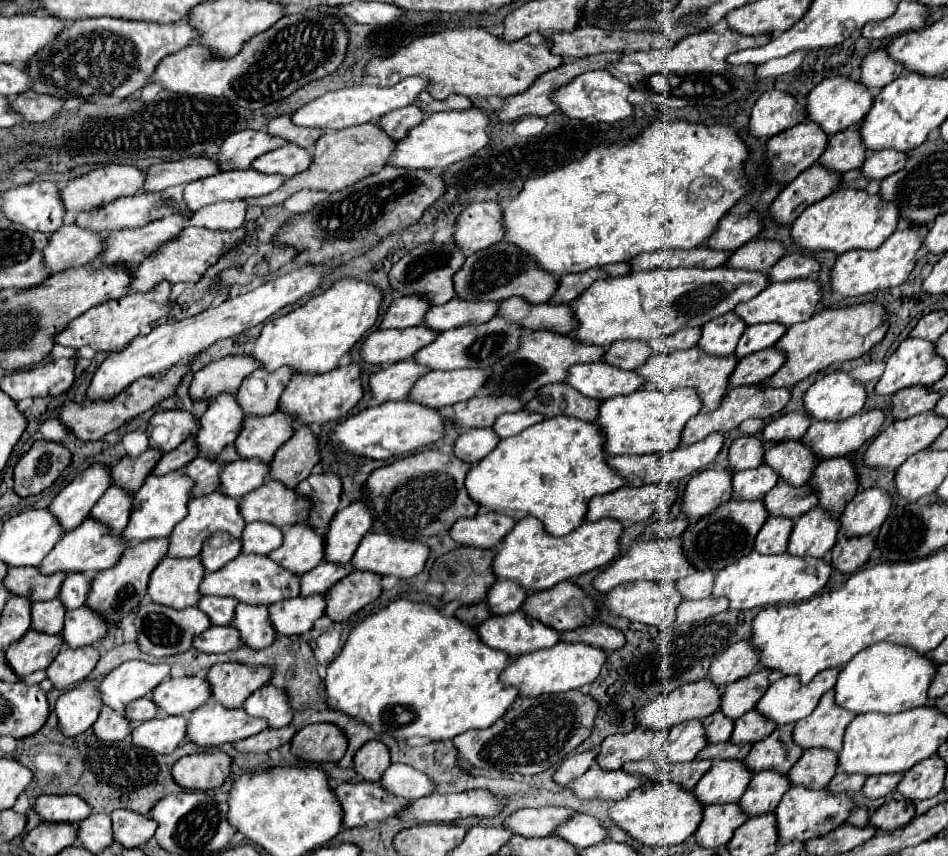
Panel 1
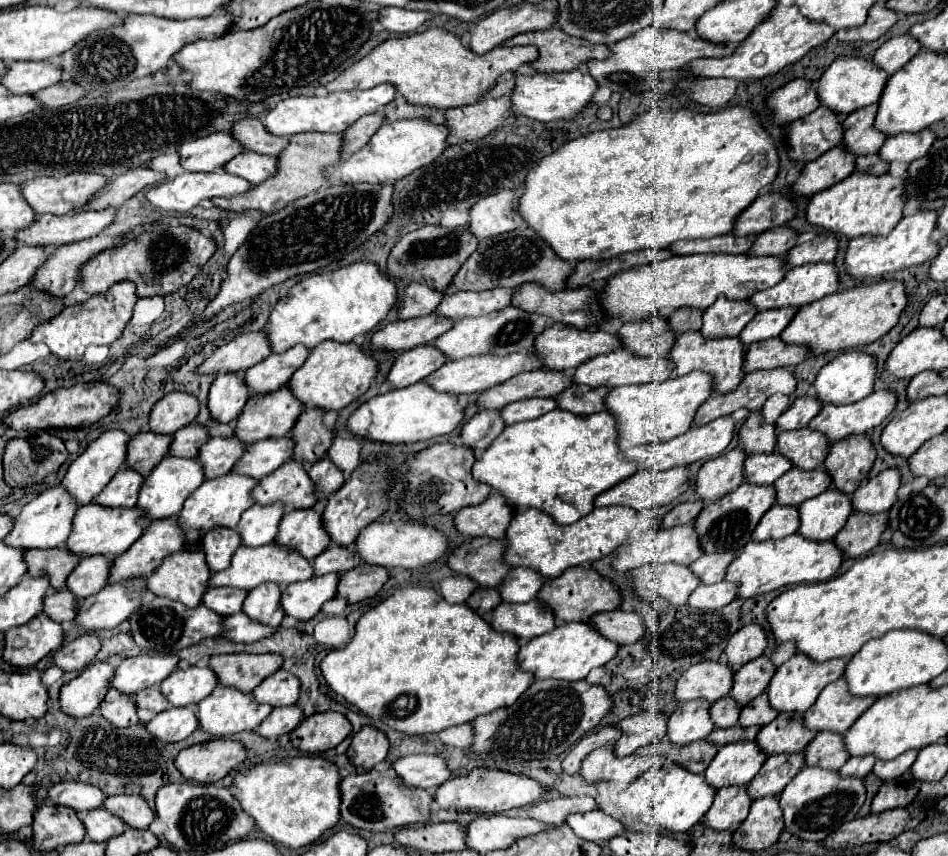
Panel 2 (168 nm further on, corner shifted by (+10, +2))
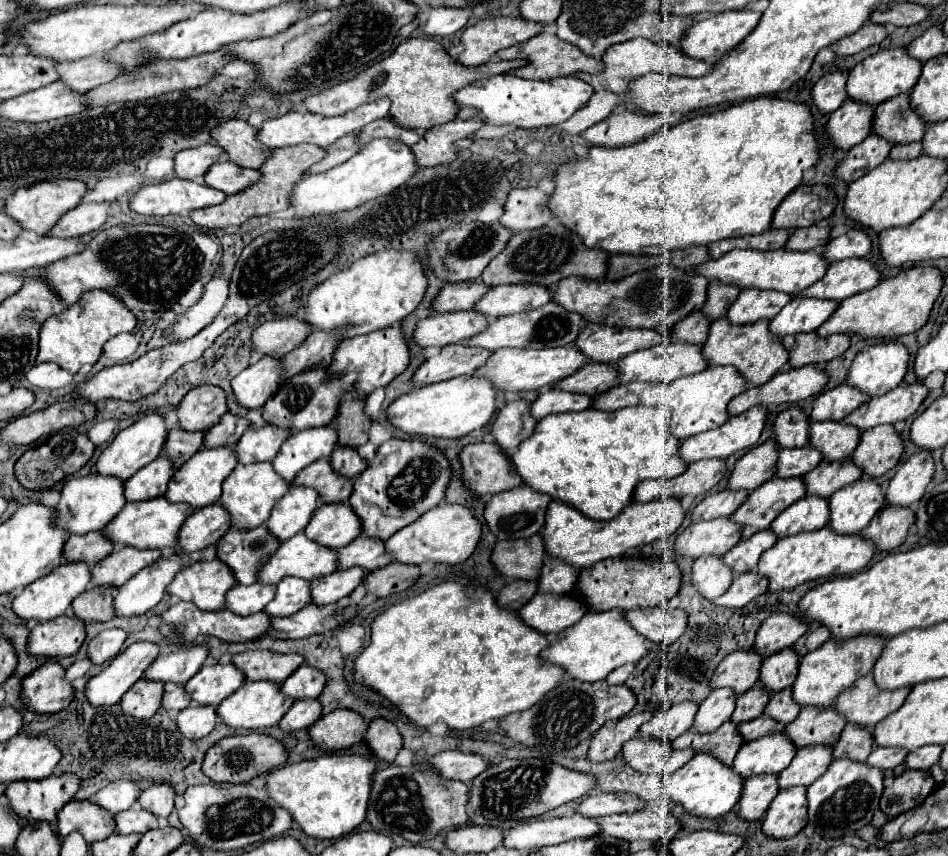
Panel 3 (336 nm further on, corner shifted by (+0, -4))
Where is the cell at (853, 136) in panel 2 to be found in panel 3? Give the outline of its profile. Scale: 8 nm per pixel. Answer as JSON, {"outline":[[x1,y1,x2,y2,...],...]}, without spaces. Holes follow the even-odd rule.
{"outline":[[910,94,894,96,876,106,874,114,874,134,886,136,896,144,906,144,908,136,910,142,922,140,926,130,926,122,910,108]]}

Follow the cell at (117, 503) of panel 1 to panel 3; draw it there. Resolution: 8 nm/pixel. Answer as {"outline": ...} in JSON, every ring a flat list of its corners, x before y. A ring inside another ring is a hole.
{"outline":[[160,454,154,462,140,468,130,480,126,480,124,494,128,502,158,498,166,492,166,486,174,474,172,460,166,454]]}

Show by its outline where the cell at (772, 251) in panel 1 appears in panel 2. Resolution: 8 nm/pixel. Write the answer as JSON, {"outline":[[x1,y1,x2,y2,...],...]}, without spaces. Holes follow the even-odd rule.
{"outline":[[788,226,772,228,768,232,758,234,756,242,752,242,752,250,748,250,748,256,784,256,798,240,798,234,790,230]]}

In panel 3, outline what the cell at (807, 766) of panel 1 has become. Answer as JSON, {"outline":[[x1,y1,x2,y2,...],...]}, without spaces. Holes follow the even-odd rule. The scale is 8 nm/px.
{"outline":[[848,722,840,740,834,746,834,758,850,758,850,760,864,762,872,750,874,750,872,730]]}

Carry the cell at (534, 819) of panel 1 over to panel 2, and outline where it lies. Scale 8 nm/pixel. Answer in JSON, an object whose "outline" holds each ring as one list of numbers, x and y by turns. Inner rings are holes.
{"outline":[[590,796,552,798,552,800,536,802,532,808,528,808,528,816,548,826,560,826,564,824,566,816,574,812,588,812,588,810,596,810,596,802]]}

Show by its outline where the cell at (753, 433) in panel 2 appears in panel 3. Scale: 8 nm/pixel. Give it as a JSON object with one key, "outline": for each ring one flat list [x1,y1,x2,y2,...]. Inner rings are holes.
{"outline":[[790,406,788,410,776,416,774,440,780,444,780,448,806,446,810,440,808,432,810,432,808,414,800,406]]}

